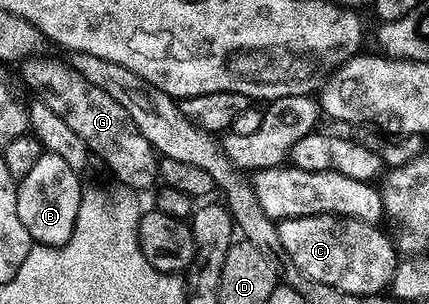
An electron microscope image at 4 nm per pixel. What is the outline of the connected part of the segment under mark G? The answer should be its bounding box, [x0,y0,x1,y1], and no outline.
[21,55,160,189]

